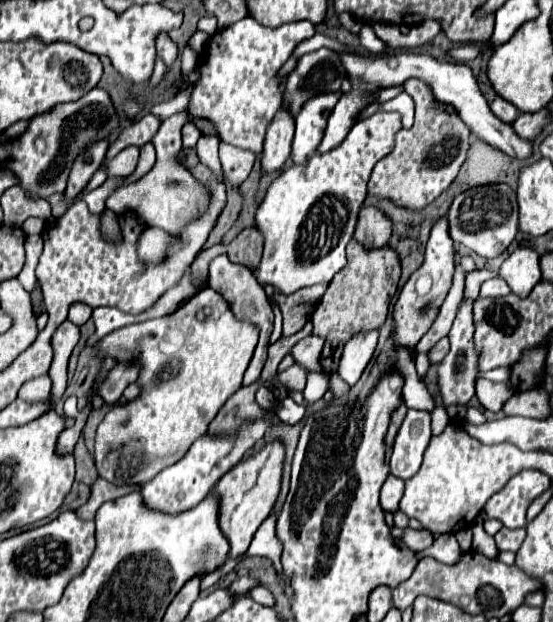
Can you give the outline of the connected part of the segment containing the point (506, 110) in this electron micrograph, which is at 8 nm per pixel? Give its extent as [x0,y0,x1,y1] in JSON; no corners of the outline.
[491,95,517,123]

